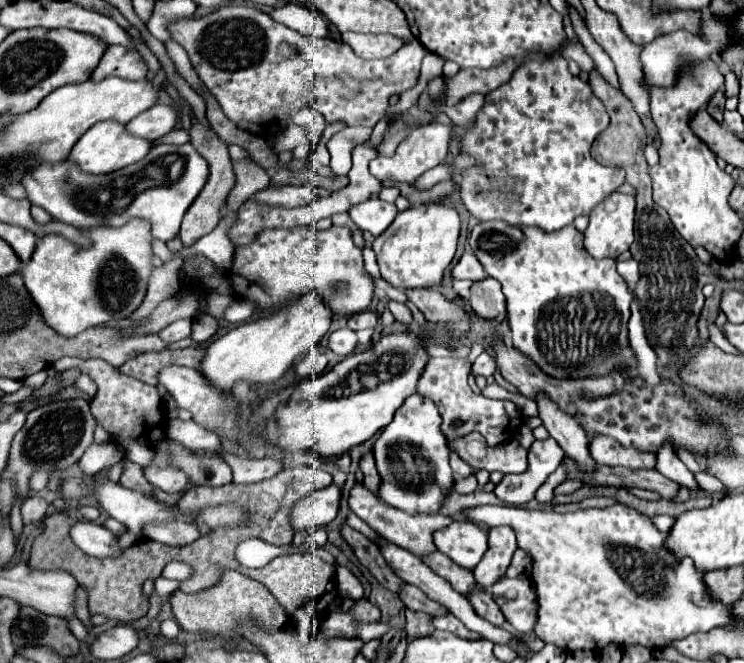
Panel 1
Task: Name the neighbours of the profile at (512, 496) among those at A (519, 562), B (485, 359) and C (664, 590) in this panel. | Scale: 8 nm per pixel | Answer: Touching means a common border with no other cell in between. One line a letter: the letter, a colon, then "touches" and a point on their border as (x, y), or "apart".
A: apart
B: apart
C: touches (513, 505)

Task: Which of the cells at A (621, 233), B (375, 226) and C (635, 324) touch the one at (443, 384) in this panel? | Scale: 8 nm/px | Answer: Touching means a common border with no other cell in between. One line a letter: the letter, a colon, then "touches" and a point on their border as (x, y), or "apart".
A: apart
B: apart
C: apart

